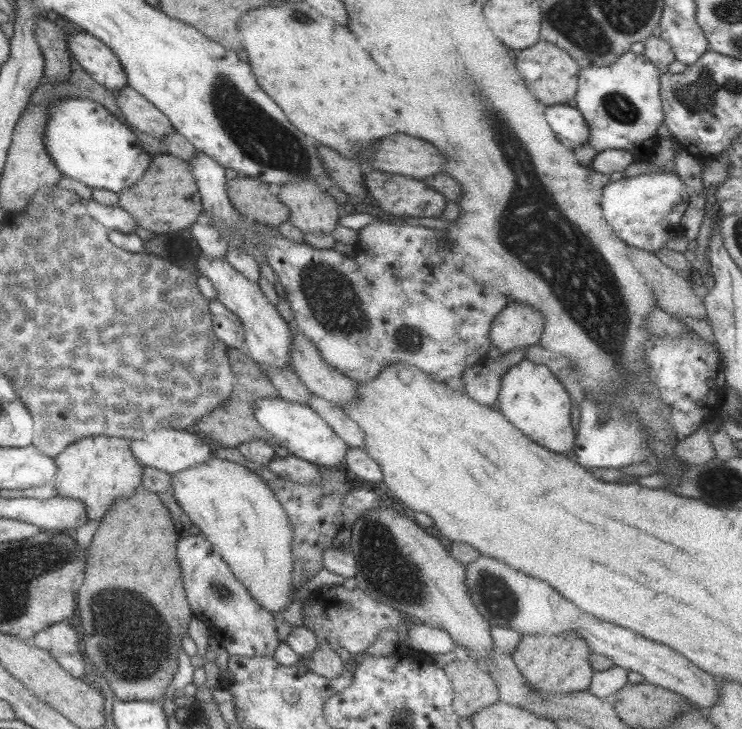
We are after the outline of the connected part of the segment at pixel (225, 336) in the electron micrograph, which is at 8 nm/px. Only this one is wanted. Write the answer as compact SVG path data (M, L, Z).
M215 299L208 302L212 332L215 337L227 347L244 349L243 328L237 316L229 312L220 302Z

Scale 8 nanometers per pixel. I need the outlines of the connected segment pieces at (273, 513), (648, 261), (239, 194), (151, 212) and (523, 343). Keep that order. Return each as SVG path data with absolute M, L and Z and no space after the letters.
M213 457L173 473L170 483L181 510L243 583L249 596L271 614L285 610L291 603L292 530L266 481L241 463Z
M626 244L628 257L635 265L637 272L651 286L658 308L663 309L667 314L675 319L689 317L695 320L706 319L706 308L702 298L693 292L690 287L689 279L685 274L678 274L671 268L665 266L653 253L629 246Z
M238 175L225 181L225 190L231 206L246 218L269 227L287 221L289 209L262 180Z
M159 152L149 161L149 166L144 170L135 184L129 188L124 188L117 193L118 199L116 206L122 208L130 214L136 224L153 233L182 232L183 229L189 229L196 221L200 220L199 214L202 212L202 202L198 193L194 178L189 170L187 161L181 160L176 156L171 156L165 152Z
M509 301L491 321L489 341L503 354L537 345L543 324L545 321L537 310L522 302Z

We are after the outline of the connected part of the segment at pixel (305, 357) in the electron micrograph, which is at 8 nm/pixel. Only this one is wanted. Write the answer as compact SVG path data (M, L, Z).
M294 322L288 324L293 339L289 361L307 391L339 408L352 403L356 399L354 381L325 364L309 339L301 336Z

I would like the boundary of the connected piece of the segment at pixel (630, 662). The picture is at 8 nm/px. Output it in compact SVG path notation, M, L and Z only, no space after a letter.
M479 555L477 558L466 564L464 572L465 587L469 589L469 598L472 600L473 606L477 612L490 624L490 626L502 626L516 630L522 636L531 634L553 635L563 634L566 632L574 634L575 637L580 636L584 640L593 653L593 655L606 656L615 667L619 666L627 671L638 672L645 679L645 683L654 684L665 690L675 692L678 695L684 696L689 702L706 711L718 699L720 688L714 676L707 674L704 670L697 668L695 664L689 662L684 656L678 652L673 652L672 648L655 644L635 632L631 632L628 628L623 628L606 620L595 618L593 615L587 614L579 610L570 600L567 600L563 595L557 593L553 588L550 588L545 581L527 576L502 560L495 559L492 556Z

